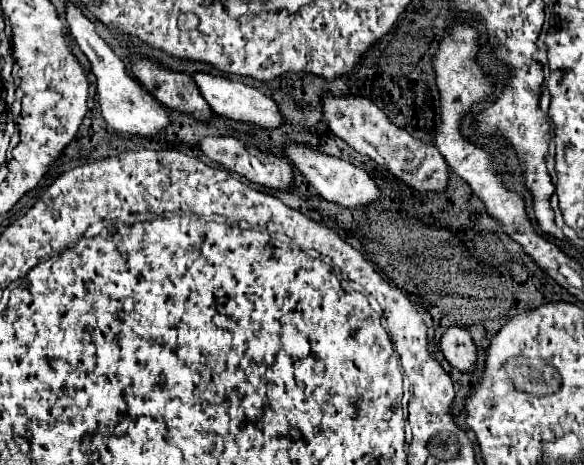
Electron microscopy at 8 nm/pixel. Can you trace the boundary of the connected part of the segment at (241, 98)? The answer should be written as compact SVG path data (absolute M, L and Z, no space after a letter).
M203 71L193 73L193 81L197 83L201 95L207 99L211 109L219 115L225 115L225 117L235 119L235 121L259 125L259 127L265 127L265 129L277 129L283 123L283 117L281 117L275 101L271 97L263 95L261 91L257 91L255 87L249 87L245 83L233 81L233 79L223 77L223 75L213 75L213 73L203 73Z

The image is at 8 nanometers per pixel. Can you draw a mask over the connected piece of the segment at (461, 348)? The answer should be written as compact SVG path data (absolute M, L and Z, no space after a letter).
M447 327L443 331L439 347L453 367L461 371L471 371L475 367L475 345L465 329Z

